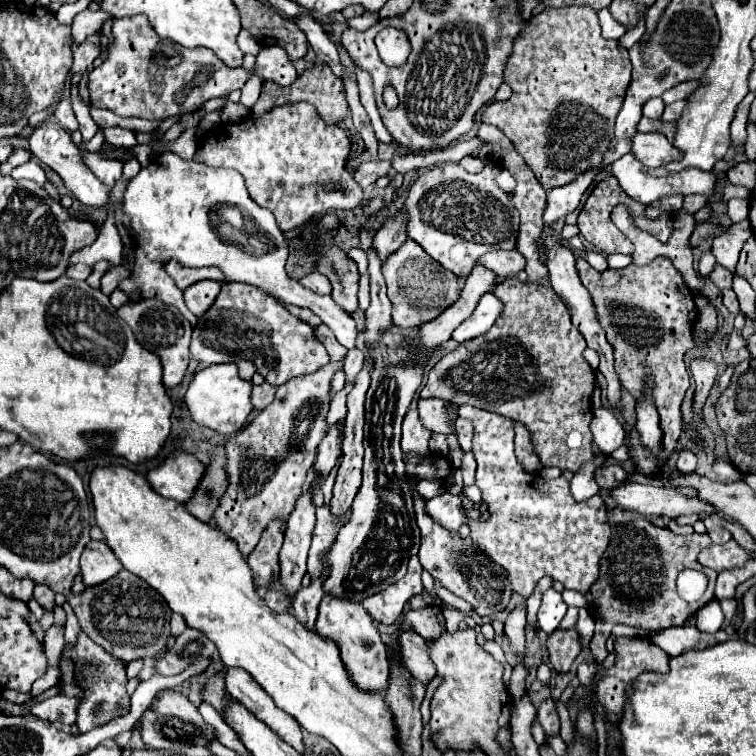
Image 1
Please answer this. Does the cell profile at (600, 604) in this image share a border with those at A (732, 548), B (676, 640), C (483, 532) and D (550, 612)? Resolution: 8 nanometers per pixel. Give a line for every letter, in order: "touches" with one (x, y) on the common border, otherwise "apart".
A: touches (698, 553)
B: touches (667, 627)
C: touches (600, 560)
D: apart

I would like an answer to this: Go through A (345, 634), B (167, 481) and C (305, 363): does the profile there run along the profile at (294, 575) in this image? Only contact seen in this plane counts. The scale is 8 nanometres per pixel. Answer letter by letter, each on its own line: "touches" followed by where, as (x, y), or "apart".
A: apart
B: apart
C: apart

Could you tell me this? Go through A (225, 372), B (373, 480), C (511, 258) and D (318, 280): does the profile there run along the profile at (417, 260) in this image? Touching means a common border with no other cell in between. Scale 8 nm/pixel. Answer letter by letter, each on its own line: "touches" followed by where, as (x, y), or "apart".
A: apart
B: touches (443, 310)
C: apart
D: apart

